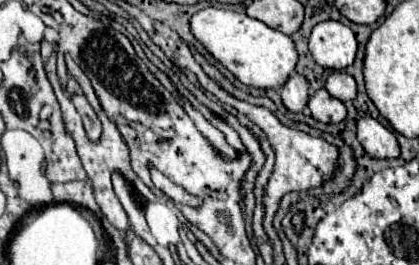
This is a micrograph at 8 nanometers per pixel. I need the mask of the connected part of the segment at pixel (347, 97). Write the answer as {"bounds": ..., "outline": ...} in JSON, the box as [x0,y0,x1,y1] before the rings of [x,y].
{"bounds":[325,71,357,101],"outline":[[[333,71],[325,83],[325,89],[337,97],[339,101],[353,101],[357,97],[357,83],[349,73],[343,71]]]}

